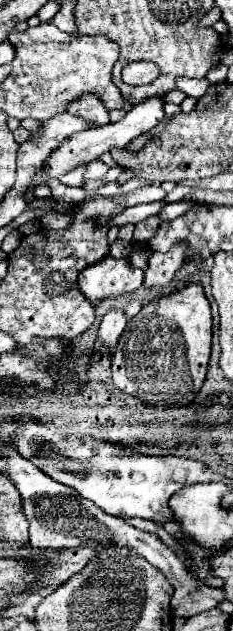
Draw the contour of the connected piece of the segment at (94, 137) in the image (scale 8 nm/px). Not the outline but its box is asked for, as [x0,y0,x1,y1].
[27,95,165,189]

